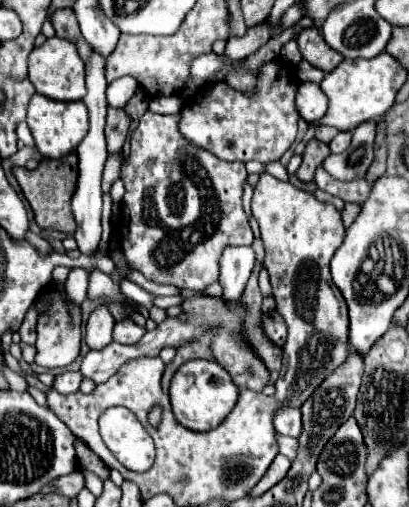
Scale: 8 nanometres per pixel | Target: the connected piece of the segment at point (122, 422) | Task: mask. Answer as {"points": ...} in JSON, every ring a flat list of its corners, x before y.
{"points":[[111,407,99,419,101,437,113,455,133,471,147,471,155,459,155,445,135,413,127,407]]}

